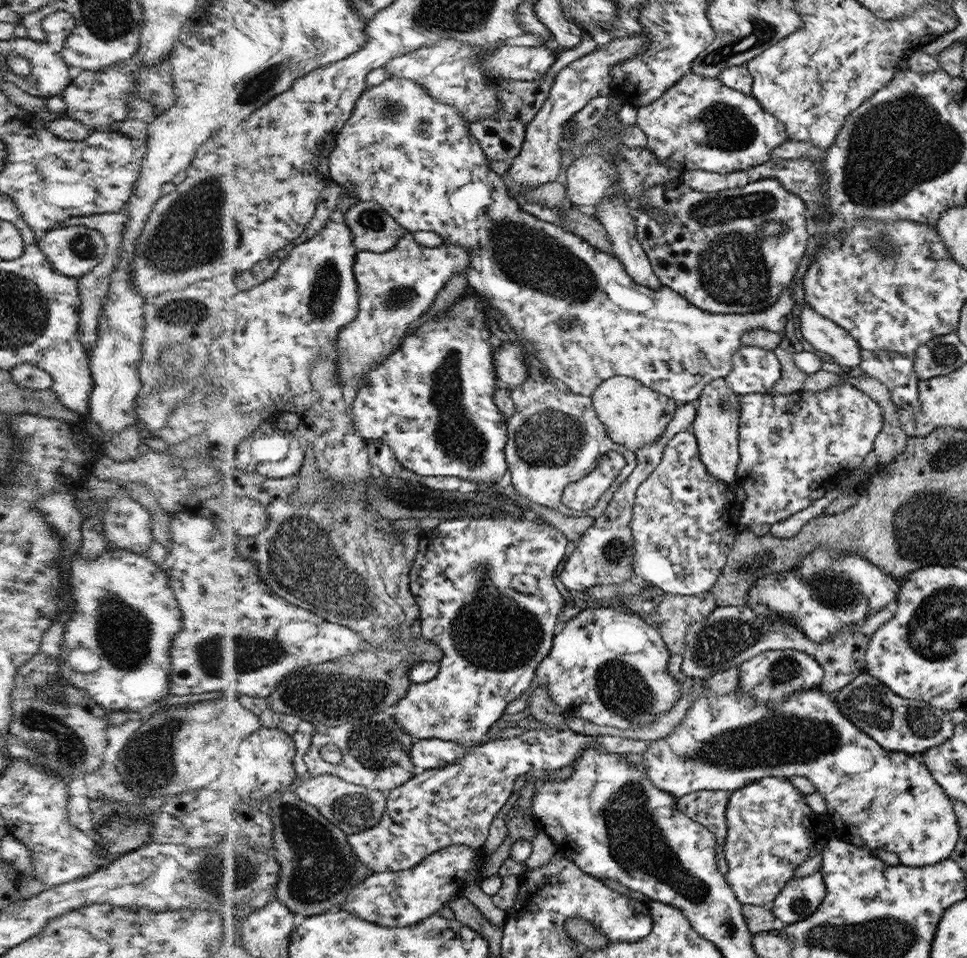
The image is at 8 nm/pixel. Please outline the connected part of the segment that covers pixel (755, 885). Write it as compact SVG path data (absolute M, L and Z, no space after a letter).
M780 777L760 779L732 792L727 822L732 822L732 830L727 830L728 846L724 848L729 866L726 879L743 904L772 906L784 885L793 878L794 869L810 858L822 854L832 839L832 834L825 824L825 816L812 811L807 796L800 794L788 779Z

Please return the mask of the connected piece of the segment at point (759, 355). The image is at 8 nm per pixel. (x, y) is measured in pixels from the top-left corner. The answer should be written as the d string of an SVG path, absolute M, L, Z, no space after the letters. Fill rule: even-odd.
M740 347L734 356L734 369L725 380L738 396L766 394L781 378L781 366L774 352L759 347Z

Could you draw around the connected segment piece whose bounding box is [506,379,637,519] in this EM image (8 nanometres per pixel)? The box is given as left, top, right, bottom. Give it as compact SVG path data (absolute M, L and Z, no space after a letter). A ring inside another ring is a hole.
M532 379L524 381L518 388L512 389L510 396L515 406L515 413L507 421L509 437L506 447L506 461L516 496L524 501L536 503L542 508L561 512L569 517L592 517L595 519L602 516L612 494L635 469L637 465L635 453L610 438L607 434L607 427L595 413L594 400L589 396L576 394L574 391L562 392L552 382L539 382ZM611 450L619 452L626 459L626 464L615 478L615 482L604 491L604 494L592 508L587 508L588 512L568 508L561 501L564 489L568 484L576 482L592 472L600 464L601 458Z

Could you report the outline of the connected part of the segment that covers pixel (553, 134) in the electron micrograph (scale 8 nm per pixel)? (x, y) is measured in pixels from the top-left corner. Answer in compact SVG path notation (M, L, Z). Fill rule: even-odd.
M635 34L628 38L617 38L607 42L602 48L589 52L582 58L571 62L566 69L558 74L551 86L550 97L543 108L535 114L526 130L526 140L518 157L511 161L509 177L512 198L519 198L520 193L531 188L554 182L562 166L562 157L558 142L564 138L564 126L579 110L598 97L608 97L611 84L611 70L619 62L631 60L649 47L647 34Z

